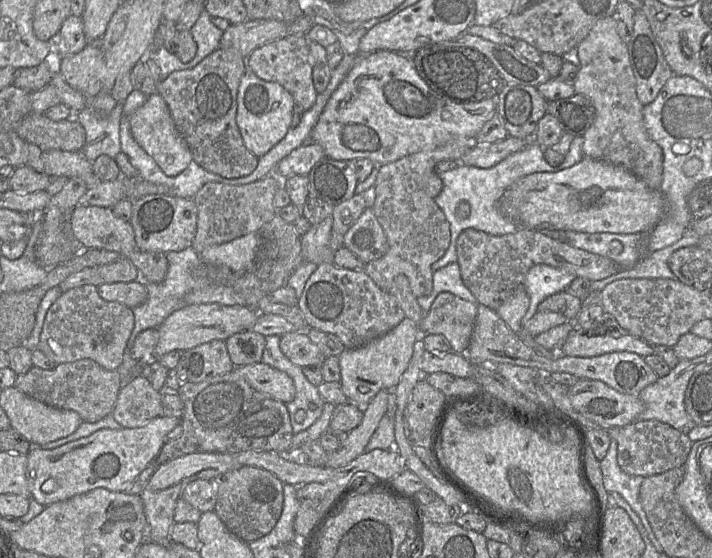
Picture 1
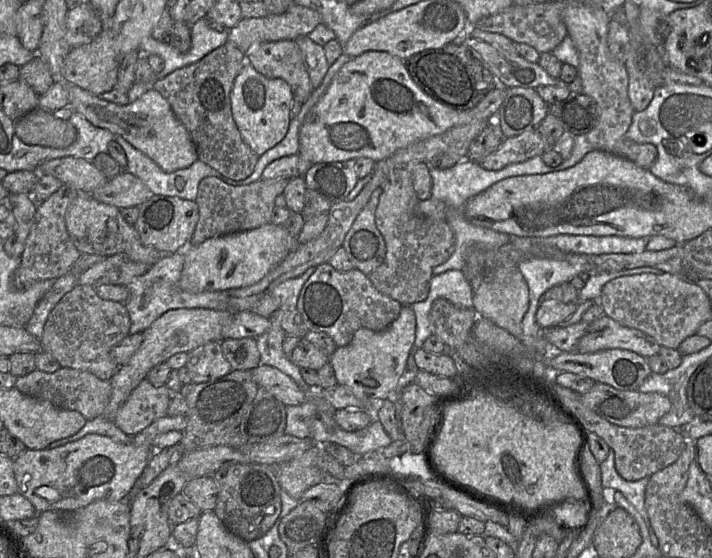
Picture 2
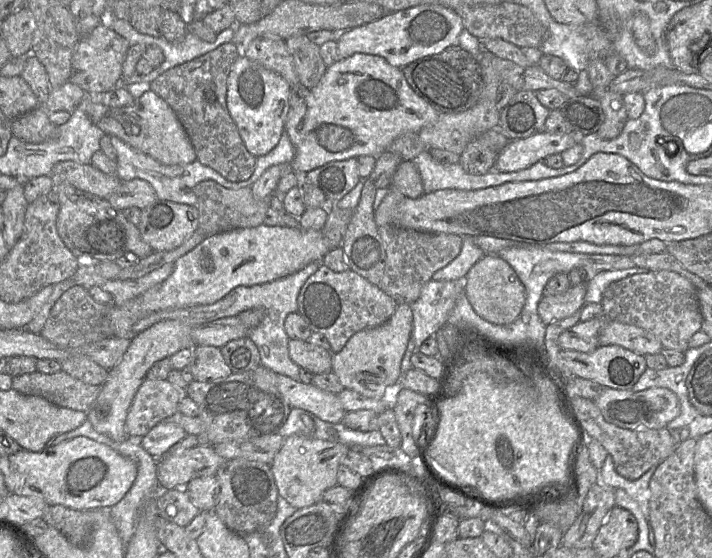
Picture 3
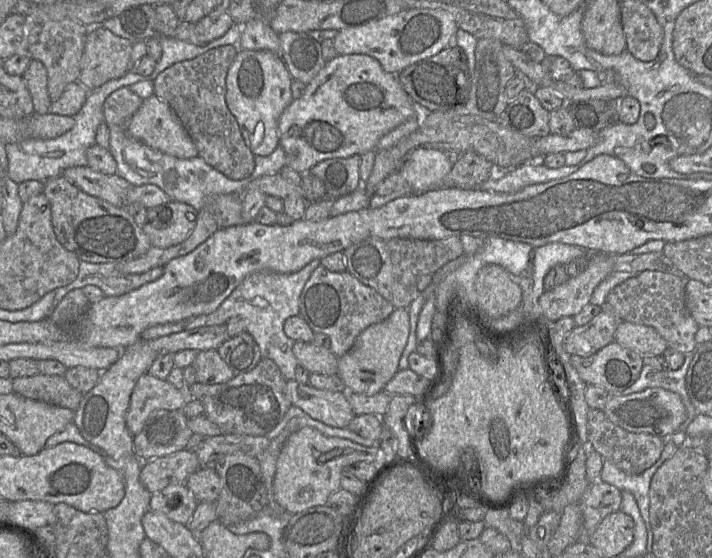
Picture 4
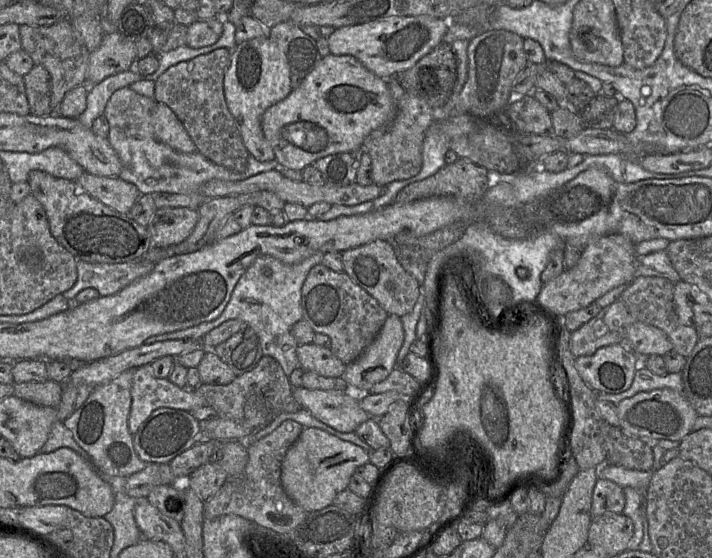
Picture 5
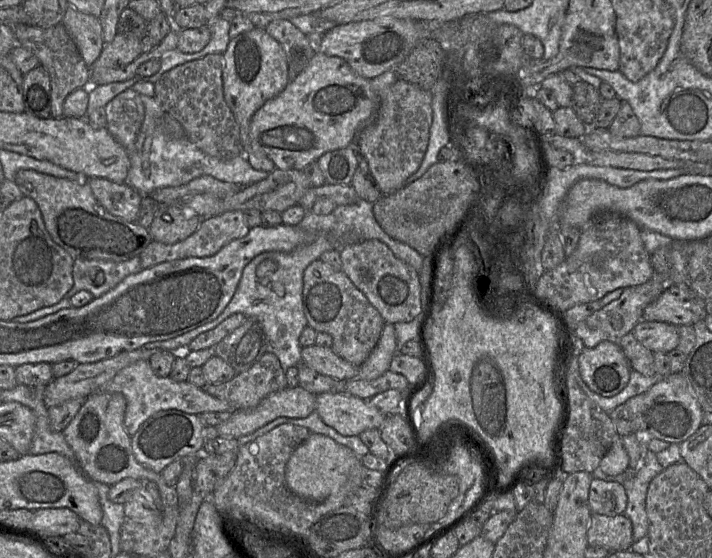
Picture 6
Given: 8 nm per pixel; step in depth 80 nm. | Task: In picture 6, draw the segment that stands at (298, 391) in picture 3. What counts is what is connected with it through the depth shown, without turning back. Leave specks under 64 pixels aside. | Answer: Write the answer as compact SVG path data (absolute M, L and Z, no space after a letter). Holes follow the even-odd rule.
M324 392L315 397L315 411L322 421L343 436L359 436L363 431L379 429L386 415L372 406L368 400L346 392Z

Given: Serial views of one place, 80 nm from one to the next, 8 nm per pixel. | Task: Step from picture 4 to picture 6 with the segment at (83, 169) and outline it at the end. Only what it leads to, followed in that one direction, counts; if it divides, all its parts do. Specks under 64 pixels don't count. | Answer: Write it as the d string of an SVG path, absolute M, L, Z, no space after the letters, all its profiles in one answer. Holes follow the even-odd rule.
M84 178L97 201L112 215L137 222L143 195L125 183L103 178Z

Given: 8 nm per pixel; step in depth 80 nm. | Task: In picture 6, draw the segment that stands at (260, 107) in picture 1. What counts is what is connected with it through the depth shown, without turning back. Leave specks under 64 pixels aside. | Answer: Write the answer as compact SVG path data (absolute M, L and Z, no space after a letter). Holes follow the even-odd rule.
M254 27L250 31L230 39L223 59L224 99L238 124L241 143L246 153L245 158L254 169L271 173L275 169L275 165L260 150L254 149L254 142L250 136L250 123L254 113L266 101L282 92L290 82L285 52L265 29Z

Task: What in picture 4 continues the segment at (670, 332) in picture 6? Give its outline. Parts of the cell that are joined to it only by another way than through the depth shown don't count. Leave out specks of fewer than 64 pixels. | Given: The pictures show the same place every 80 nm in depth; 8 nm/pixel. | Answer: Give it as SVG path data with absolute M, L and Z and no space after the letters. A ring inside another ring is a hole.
M631 322L619 324L614 342L640 355L662 355L668 348L665 339L653 327Z

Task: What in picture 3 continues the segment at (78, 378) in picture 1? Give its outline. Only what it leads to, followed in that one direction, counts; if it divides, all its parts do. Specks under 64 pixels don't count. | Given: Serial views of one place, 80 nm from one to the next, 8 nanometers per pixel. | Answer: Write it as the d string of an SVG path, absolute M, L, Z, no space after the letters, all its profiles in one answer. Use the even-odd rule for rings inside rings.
M36 371L15 376L12 388L25 395L39 396L50 403L86 413L100 393L100 386L77 380L64 371L44 374Z

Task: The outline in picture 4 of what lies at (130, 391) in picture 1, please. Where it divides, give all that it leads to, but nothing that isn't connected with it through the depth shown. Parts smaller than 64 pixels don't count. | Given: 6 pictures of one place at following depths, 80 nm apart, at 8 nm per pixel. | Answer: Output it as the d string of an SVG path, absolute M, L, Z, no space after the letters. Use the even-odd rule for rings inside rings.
M144 373L137 380L126 415L126 426L132 436L142 430L149 415L157 410L181 410L192 397L166 379Z

